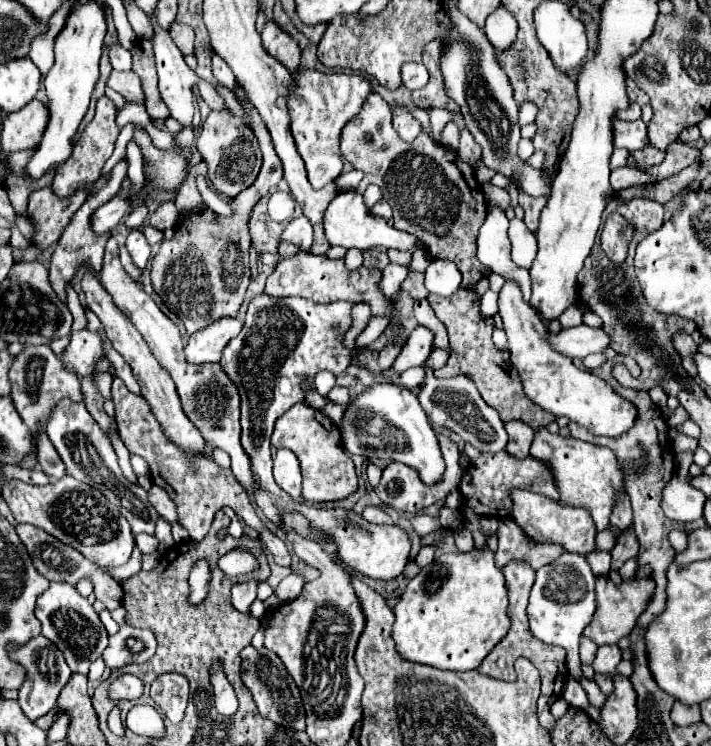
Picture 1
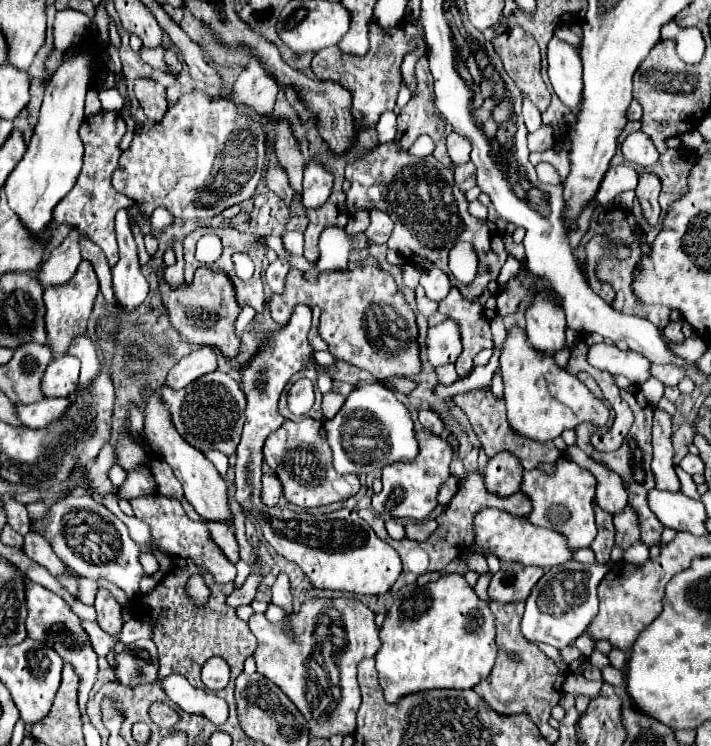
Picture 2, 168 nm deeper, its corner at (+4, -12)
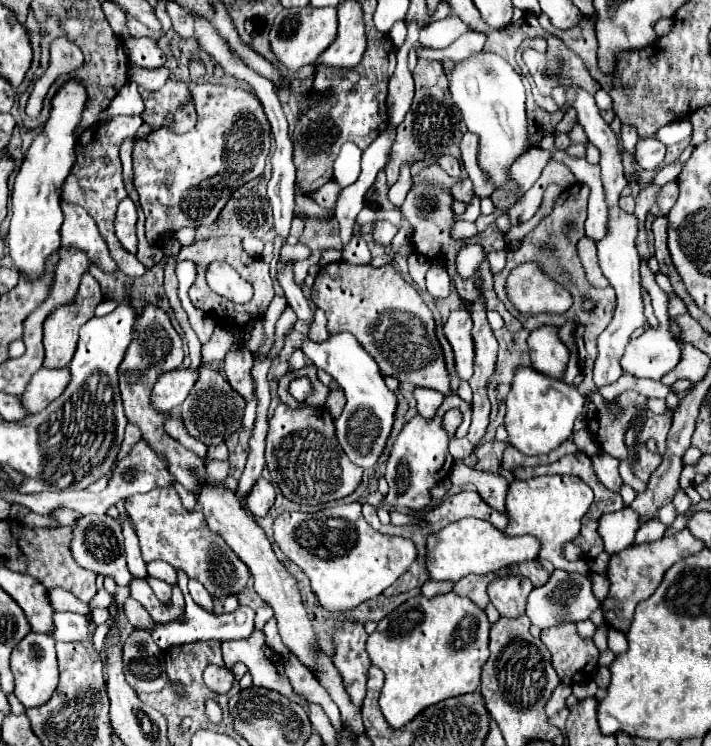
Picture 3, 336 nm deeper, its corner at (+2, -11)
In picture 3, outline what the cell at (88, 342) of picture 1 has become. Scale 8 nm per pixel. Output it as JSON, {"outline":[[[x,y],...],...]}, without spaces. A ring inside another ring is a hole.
{"outline":[[[40,367],[40,371],[30,379],[28,391],[22,395],[22,403],[28,413],[40,413],[46,409],[54,399],[62,395],[62,391],[70,383],[70,371],[64,369],[46,369]]]}

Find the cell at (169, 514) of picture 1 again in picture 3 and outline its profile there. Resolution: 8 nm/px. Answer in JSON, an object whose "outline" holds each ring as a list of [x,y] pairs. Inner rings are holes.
{"outline":[[[172,487],[152,489],[142,495],[132,495],[126,499],[126,513],[138,533],[142,559],[146,563],[162,559],[176,569],[184,569],[188,577],[198,579],[208,593],[218,599],[226,595],[238,595],[244,591],[248,581],[248,567],[234,555],[234,551],[218,537],[212,535],[204,523],[200,511],[188,513],[182,507],[178,493]]]}

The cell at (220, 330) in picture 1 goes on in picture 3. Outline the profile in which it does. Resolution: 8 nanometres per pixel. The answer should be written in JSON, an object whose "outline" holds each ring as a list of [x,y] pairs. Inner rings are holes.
{"outline":[[[174,369],[168,371],[164,375],[160,375],[160,379],[156,381],[156,387],[152,389],[152,403],[158,411],[172,411],[174,407],[178,407],[188,391],[192,389],[192,385],[196,383],[200,375],[200,369]]]}

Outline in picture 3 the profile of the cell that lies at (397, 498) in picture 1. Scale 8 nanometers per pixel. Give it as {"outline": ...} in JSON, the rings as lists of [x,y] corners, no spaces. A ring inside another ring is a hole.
{"outline":[[[450,395],[444,397],[444,403],[440,405],[436,417],[432,421],[426,421],[424,417],[416,415],[412,421],[408,421],[404,425],[404,429],[400,431],[398,439],[392,445],[392,453],[388,457],[386,463],[386,481],[390,485],[388,495],[386,495],[386,503],[392,509],[410,509],[410,511],[424,511],[430,501],[432,501],[432,487],[438,483],[438,477],[446,477],[448,471],[454,465],[452,455],[448,453],[448,433],[442,425],[444,421],[444,413],[450,409],[460,409],[462,411],[462,423],[456,429],[456,435],[462,437],[466,435],[468,427],[470,427],[470,403],[462,401],[458,395]]]}

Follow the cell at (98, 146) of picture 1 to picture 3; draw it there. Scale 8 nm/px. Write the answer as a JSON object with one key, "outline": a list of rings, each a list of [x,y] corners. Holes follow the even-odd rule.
{"outline":[[[134,115],[134,117],[114,117],[110,121],[98,121],[90,129],[86,129],[78,137],[76,167],[74,167],[72,175],[68,177],[68,185],[64,185],[64,201],[86,209],[86,213],[96,221],[100,235],[108,243],[110,255],[114,257],[118,269],[130,277],[144,275],[146,267],[134,255],[124,251],[124,247],[120,247],[120,241],[114,235],[116,207],[126,197],[126,189],[122,185],[122,163],[118,157],[118,149],[126,137],[134,137],[134,133],[140,125],[142,125],[142,117]]]}

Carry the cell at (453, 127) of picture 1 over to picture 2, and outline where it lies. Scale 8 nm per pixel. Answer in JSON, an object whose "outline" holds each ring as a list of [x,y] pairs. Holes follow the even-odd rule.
{"outline":[[[452,132],[448,136],[448,156],[452,158],[454,164],[464,164],[470,160],[470,142],[462,138],[460,134]]]}

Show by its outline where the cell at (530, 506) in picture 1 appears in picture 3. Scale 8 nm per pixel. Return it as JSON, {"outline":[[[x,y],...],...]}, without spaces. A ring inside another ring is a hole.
{"outline":[[[466,517],[446,525],[440,533],[428,537],[428,561],[426,567],[430,571],[430,579],[436,581],[458,581],[470,573],[486,575],[500,567],[524,563],[536,559],[540,553],[540,541],[534,535],[510,537],[504,531],[496,529],[490,521]]]}

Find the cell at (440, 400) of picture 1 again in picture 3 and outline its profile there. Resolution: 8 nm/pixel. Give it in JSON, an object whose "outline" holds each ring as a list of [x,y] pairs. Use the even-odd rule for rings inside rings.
{"outline":[[[416,389],[414,395],[416,395],[416,401],[418,401],[416,407],[418,407],[420,415],[426,421],[432,421],[432,417],[436,415],[436,411],[438,411],[444,395],[440,391],[432,391],[432,389]]]}

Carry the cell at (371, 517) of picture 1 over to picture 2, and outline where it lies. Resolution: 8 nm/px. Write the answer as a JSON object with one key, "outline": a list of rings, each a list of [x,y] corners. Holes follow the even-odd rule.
{"outline":[[[474,472],[472,476],[468,476],[468,478],[462,482],[460,490],[458,490],[456,496],[450,500],[448,510],[444,510],[440,516],[436,516],[436,520],[438,520],[438,530],[436,530],[436,532],[432,534],[432,538],[426,540],[426,542],[412,542],[412,540],[406,540],[406,538],[404,538],[404,540],[392,540],[392,538],[388,536],[386,528],[384,528],[382,518],[380,518],[376,512],[372,512],[372,510],[358,510],[360,518],[366,520],[366,522],[372,526],[372,530],[376,532],[376,536],[378,536],[378,538],[384,538],[386,542],[390,542],[390,544],[400,552],[400,556],[402,556],[402,560],[404,560],[404,570],[402,570],[400,578],[394,582],[394,586],[390,588],[390,592],[396,592],[396,590],[400,590],[402,586],[416,582],[418,572],[408,572],[408,570],[406,570],[406,556],[408,556],[408,552],[410,552],[412,548],[420,548],[420,550],[424,550],[424,552],[428,554],[428,566],[426,566],[424,572],[434,572],[434,570],[440,572],[440,570],[444,570],[444,568],[454,560],[454,556],[458,554],[458,548],[462,548],[462,544],[470,544],[470,540],[474,538],[474,528],[472,528],[472,518],[474,518],[474,514],[480,512],[482,508],[488,508],[488,506],[494,506],[494,508],[498,508],[498,510],[510,512],[510,514],[514,514],[514,516],[526,516],[526,514],[530,514],[530,502],[528,502],[528,498],[526,498],[522,492],[516,492],[516,494],[512,494],[512,496],[508,496],[508,498],[498,498],[498,496],[490,494],[490,492],[484,488],[482,472]]]}

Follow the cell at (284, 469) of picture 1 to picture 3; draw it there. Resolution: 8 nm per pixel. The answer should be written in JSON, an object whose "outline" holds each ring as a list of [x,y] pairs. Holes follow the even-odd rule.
{"outline":[[[260,477],[258,483],[254,485],[254,489],[250,491],[246,505],[254,513],[254,517],[264,517],[270,511],[270,507],[274,505],[274,495],[276,495],[276,491],[274,491],[272,483],[266,481],[264,477]]]}

